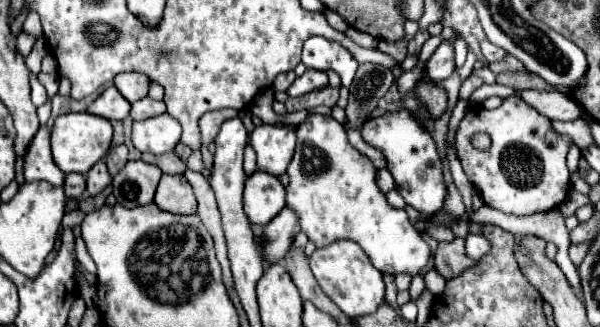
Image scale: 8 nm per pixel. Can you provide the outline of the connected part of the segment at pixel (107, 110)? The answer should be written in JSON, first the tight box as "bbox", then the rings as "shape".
{"bbox":[87,86,131,120],"shape":[[[111,86],[93,104],[89,104],[87,112],[107,120],[125,120],[129,116],[129,108],[131,104],[125,102],[125,98],[115,90],[115,86]]]}

